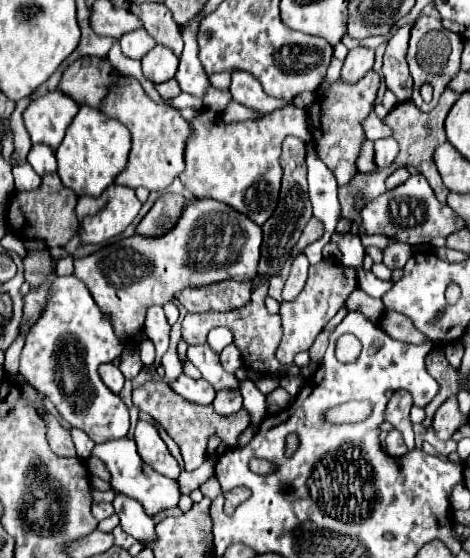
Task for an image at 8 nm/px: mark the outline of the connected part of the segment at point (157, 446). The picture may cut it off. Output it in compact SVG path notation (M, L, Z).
M138 421L136 431L134 431L134 441L138 445L138 455L142 457L144 463L150 463L164 477L178 479L180 465L172 457L166 443L158 435L158 429L152 423Z

